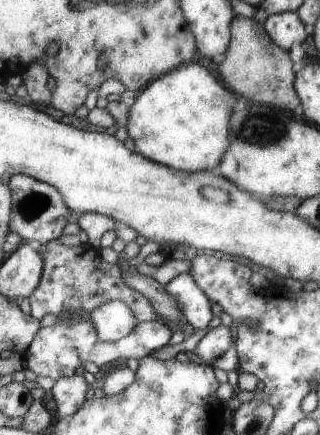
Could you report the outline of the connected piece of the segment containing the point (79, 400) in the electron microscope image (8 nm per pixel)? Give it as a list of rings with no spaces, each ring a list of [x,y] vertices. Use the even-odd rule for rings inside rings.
[[[71,374],[71,376],[57,379],[52,388],[53,398],[57,405],[56,418],[61,419],[75,414],[85,402],[87,390],[89,390],[88,383],[83,375]]]

